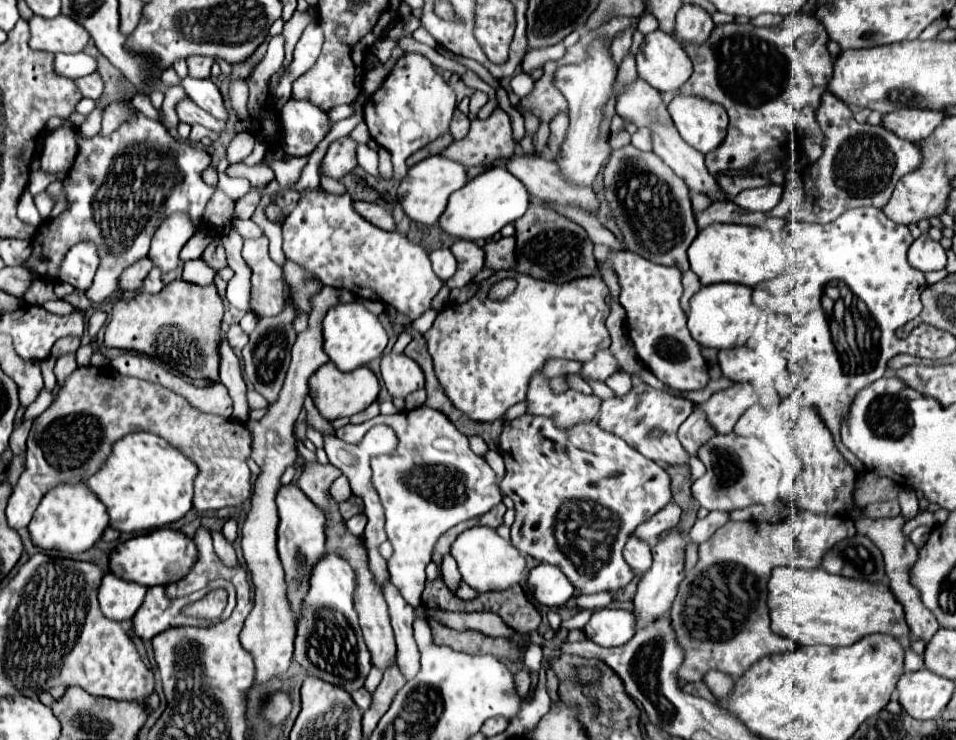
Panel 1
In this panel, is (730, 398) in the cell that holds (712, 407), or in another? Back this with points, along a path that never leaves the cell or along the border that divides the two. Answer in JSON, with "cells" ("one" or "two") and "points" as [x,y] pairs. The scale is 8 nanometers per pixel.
{"cells":"one","points":[[719,399]]}

